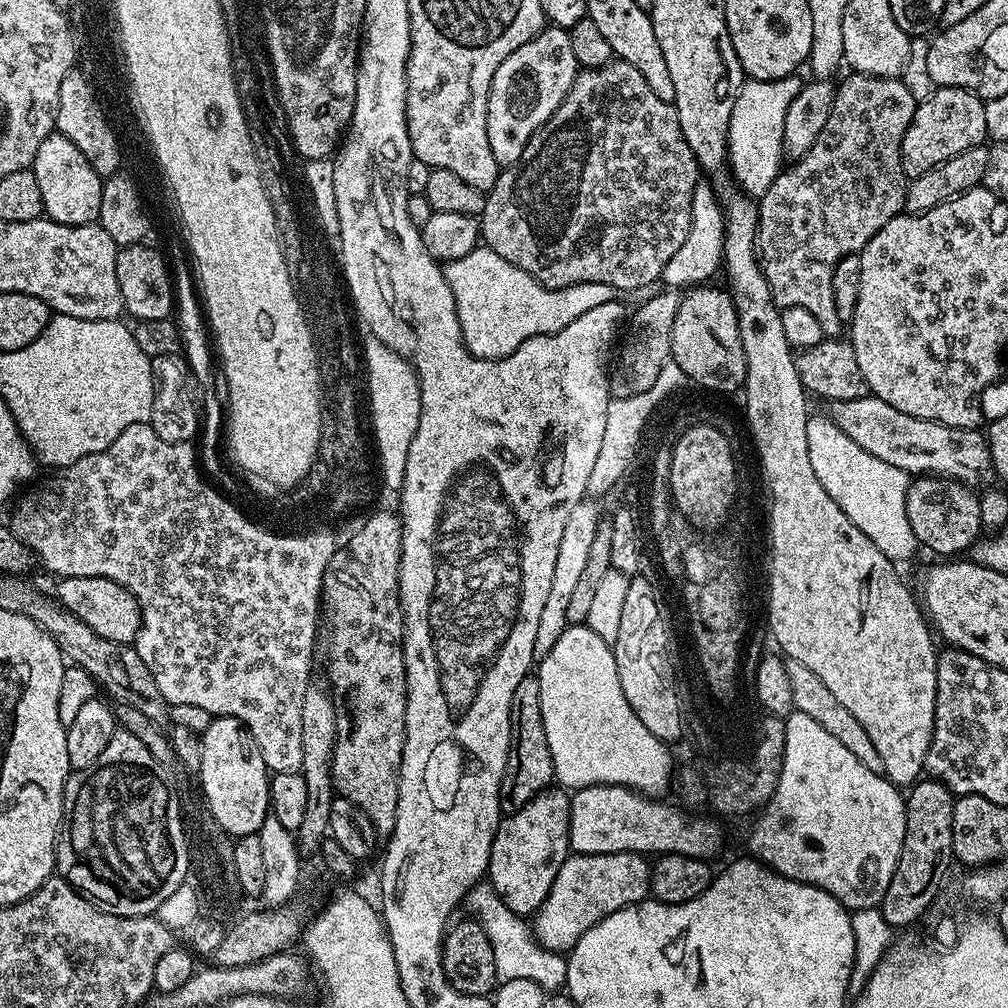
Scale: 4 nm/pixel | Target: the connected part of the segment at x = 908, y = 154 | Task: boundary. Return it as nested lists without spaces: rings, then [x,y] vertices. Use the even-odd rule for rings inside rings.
[[[937,87],[932,95],[919,101],[900,147],[904,175],[911,178],[926,174],[926,170],[946,162],[946,158],[954,158],[954,154],[962,154],[970,146],[984,144],[988,136],[984,107],[985,101],[964,88]]]

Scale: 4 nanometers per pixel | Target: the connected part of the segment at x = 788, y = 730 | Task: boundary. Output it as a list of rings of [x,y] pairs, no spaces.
[[[793,710],[783,717],[783,722],[785,753],[782,758],[782,770],[774,794],[769,798],[767,804],[759,809],[758,815],[755,817],[757,820],[753,822],[752,829],[748,832],[748,848],[752,851],[749,853],[780,876],[826,890],[834,898],[838,898],[838,902],[849,910],[879,906],[886,894],[886,886],[890,886],[890,878],[894,878],[898,854],[902,850],[902,842],[906,834],[908,810],[901,789],[893,784],[887,776],[869,770],[867,766],[862,766],[862,762],[858,762],[858,758],[854,758],[854,754],[850,754],[850,750],[846,750],[846,746],[842,746],[842,742],[838,742],[838,738],[834,738],[834,734],[827,732],[823,726],[818,726],[818,722],[814,722],[814,718],[808,717],[807,714]]]

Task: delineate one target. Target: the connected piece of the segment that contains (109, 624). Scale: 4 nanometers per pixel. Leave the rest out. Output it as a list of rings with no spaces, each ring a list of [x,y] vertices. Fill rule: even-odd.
[[[62,576],[55,581],[60,607],[78,617],[102,638],[119,644],[132,644],[140,629],[140,607],[130,593],[118,582],[97,576]]]

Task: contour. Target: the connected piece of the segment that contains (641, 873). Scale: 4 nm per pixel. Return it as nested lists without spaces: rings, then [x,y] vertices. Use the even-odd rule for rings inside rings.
[[[575,853],[567,856],[554,878],[554,886],[550,886],[550,894],[546,894],[546,902],[542,902],[536,911],[536,940],[552,952],[567,954],[590,926],[626,906],[649,899],[653,869],[644,860],[647,859],[638,853]]]

